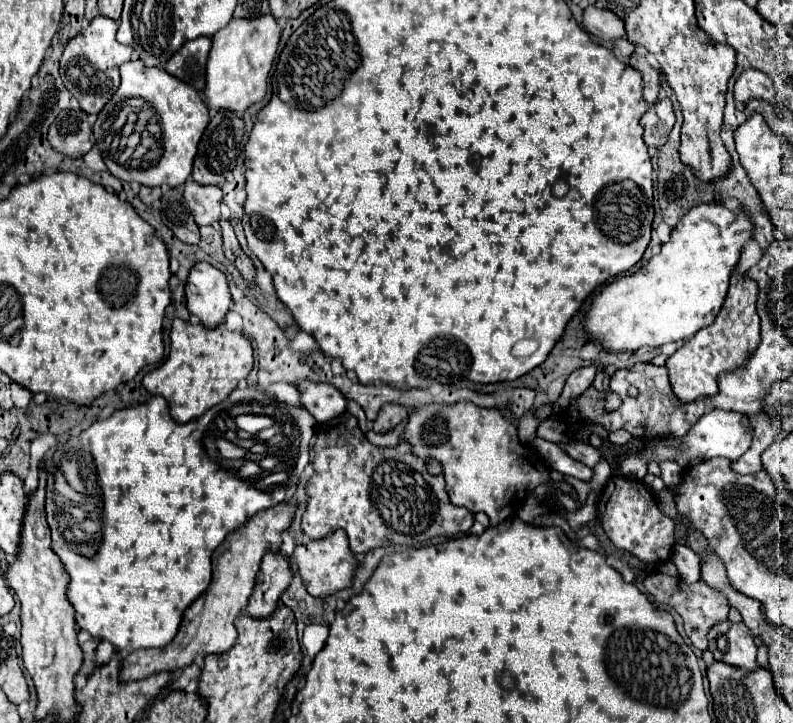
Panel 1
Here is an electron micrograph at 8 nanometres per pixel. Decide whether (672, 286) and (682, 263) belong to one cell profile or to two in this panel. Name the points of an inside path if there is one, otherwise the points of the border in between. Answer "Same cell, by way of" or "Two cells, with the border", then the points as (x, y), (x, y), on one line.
Same cell, by way of (673, 274)

